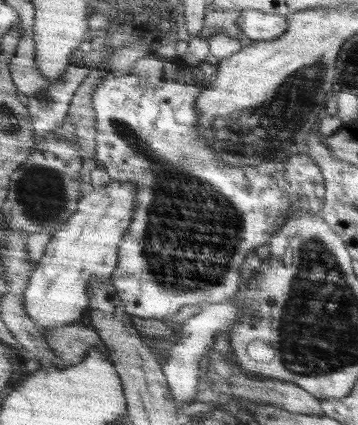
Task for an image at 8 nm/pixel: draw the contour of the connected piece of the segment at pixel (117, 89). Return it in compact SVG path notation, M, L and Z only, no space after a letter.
M132 73L127 75L109 74L101 82L94 95L94 106L98 119L96 125L98 129L97 158L112 175L113 180L135 184L137 189L135 216L128 231L124 233L120 262L117 271L111 279L122 295L126 312L131 313L132 316L170 319L177 315L179 309L185 307L185 305L217 304L230 301L231 297L241 289L239 268L248 253L255 254L257 253L255 247L268 244L270 237L286 223L288 216L294 210L302 210L318 216L325 207L325 178L321 175L321 169L317 162L308 153L299 153L279 163L256 163L255 165L231 167L230 169L223 168L223 163L218 161L218 157L214 153L211 153L211 150L205 145L203 136L196 129L198 126L198 111L194 107L194 101L201 95L199 84L203 83L195 85L195 83L179 83L179 81L171 79L171 81L165 81L157 89L149 89L149 87L139 81L139 75L133 75Z

